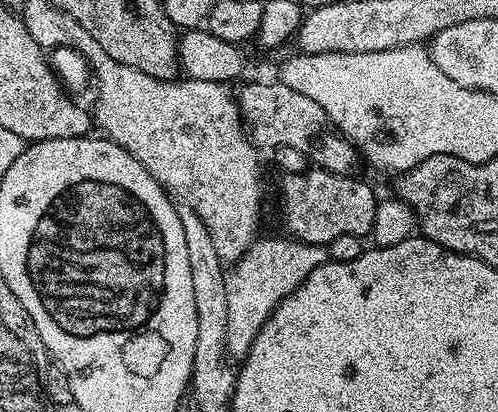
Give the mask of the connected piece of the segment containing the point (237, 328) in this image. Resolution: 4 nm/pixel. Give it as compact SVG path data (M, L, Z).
M255 239L250 249L239 260L233 261L225 273L226 298L228 300L228 324L226 326L226 351L231 357L245 357L256 334L285 296L292 294L316 270L326 263L328 252L323 245L306 244L303 240Z

